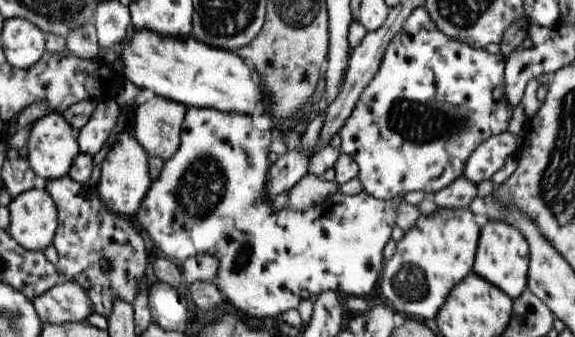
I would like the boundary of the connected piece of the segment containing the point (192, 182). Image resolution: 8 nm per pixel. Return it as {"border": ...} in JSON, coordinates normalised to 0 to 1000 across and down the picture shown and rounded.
{"border":[[[323,318],[322,335],[318,344],[317,368],[313,371],[313,415],[310,427],[310,442],[306,445],[306,454],[299,457],[292,475],[283,478],[282,499],[278,501],[278,510],[275,516],[275,525],[271,525],[266,537],[263,537],[261,552],[257,555],[257,564],[254,573],[250,573],[250,588],[243,596],[242,617],[237,617],[233,626],[233,635],[228,641],[226,656],[231,662],[233,674],[240,671],[240,682],[243,688],[250,688],[254,700],[261,709],[261,718],[268,724],[268,730],[285,754],[285,760],[290,760],[289,766],[301,772],[308,777],[310,783],[317,777],[322,766],[337,760],[337,757],[376,757],[381,766],[381,786],[377,795],[377,819],[370,831],[372,843],[376,846],[376,855],[381,861],[381,869],[384,872],[384,881],[391,896],[397,896],[400,908],[403,905],[403,914],[409,914],[412,923],[412,932],[419,929],[423,938],[440,938],[445,944],[459,944],[463,938],[482,938],[489,932],[489,926],[494,926],[496,920],[504,917],[515,917],[520,905],[522,884],[522,861],[534,861],[537,872],[557,872],[557,866],[563,866],[565,861],[581,861],[590,864],[595,872],[600,875],[631,875],[631,872],[643,872],[650,861],[650,843],[654,843],[654,828],[661,816],[661,801],[666,786],[666,769],[664,769],[664,736],[668,736],[668,724],[671,724],[671,715],[678,706],[678,682],[685,677],[687,671],[687,605],[690,599],[701,596],[699,579],[697,582],[687,582],[685,588],[677,588],[675,593],[657,593],[656,588],[650,588],[643,576],[637,576],[633,567],[624,570],[623,576],[612,579],[612,582],[602,582],[600,576],[595,576],[591,570],[581,573],[579,579],[574,579],[563,599],[558,605],[553,605],[551,611],[543,611],[537,620],[523,623],[518,629],[517,623],[504,623],[497,611],[490,614],[487,623],[471,623],[471,599],[473,593],[468,593],[464,588],[464,576],[461,576],[461,516],[466,504],[466,496],[470,493],[470,481],[466,472],[463,472],[463,460],[466,460],[464,436],[470,427],[471,415],[471,389],[452,389],[447,386],[442,374],[438,374],[438,359],[435,359],[435,344],[405,335],[403,329],[381,329],[376,323],[370,323],[369,318]]]}

